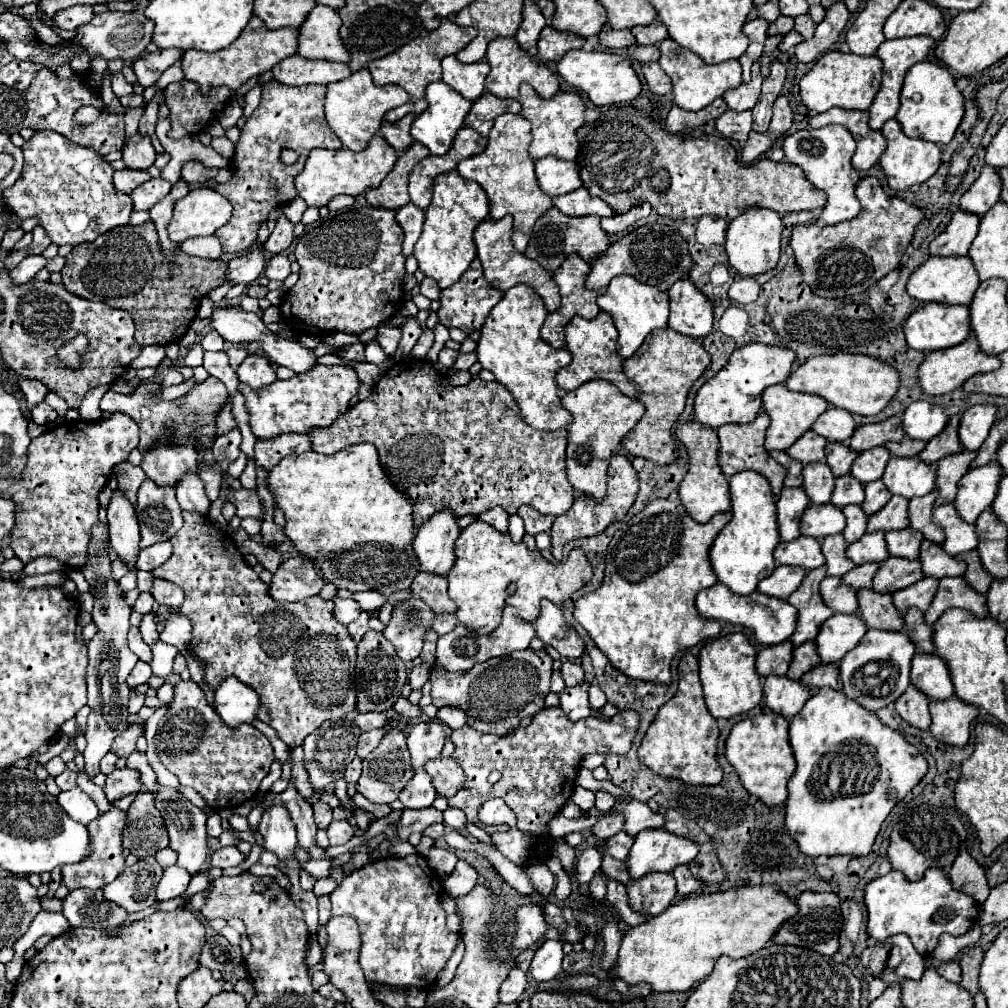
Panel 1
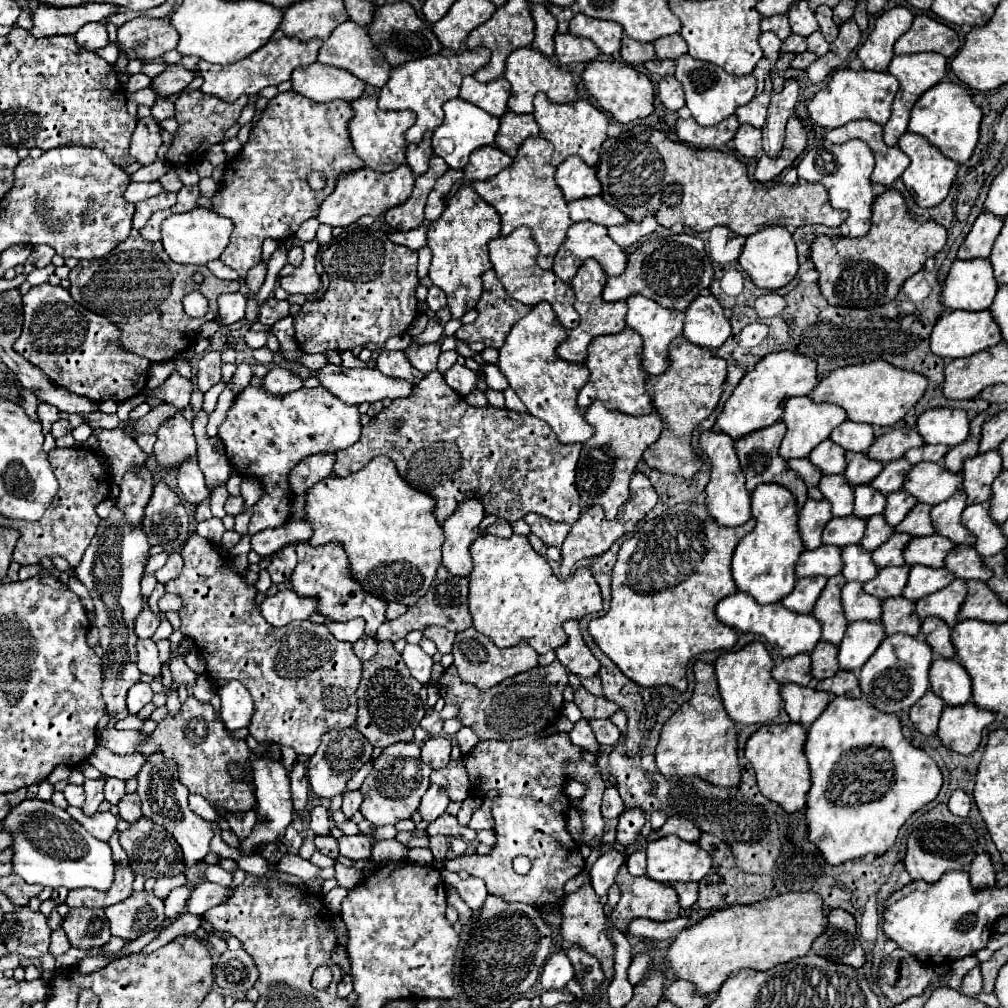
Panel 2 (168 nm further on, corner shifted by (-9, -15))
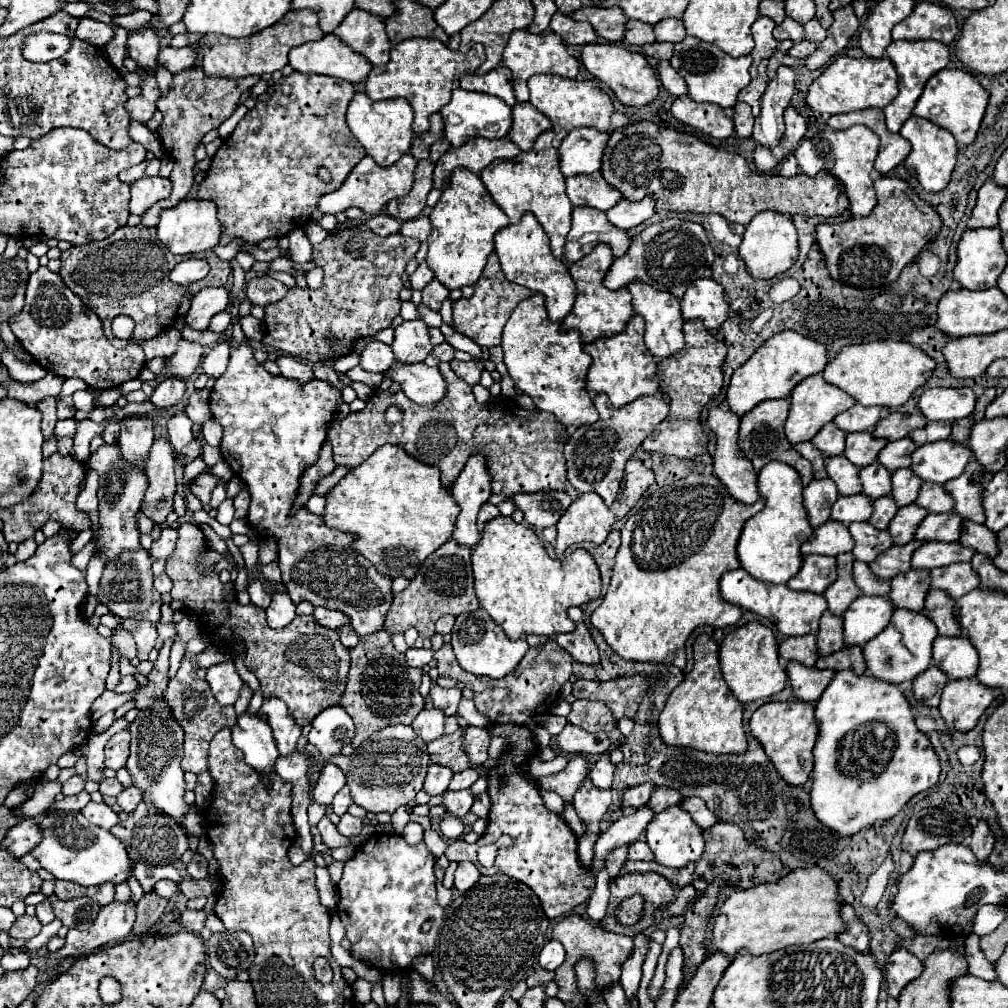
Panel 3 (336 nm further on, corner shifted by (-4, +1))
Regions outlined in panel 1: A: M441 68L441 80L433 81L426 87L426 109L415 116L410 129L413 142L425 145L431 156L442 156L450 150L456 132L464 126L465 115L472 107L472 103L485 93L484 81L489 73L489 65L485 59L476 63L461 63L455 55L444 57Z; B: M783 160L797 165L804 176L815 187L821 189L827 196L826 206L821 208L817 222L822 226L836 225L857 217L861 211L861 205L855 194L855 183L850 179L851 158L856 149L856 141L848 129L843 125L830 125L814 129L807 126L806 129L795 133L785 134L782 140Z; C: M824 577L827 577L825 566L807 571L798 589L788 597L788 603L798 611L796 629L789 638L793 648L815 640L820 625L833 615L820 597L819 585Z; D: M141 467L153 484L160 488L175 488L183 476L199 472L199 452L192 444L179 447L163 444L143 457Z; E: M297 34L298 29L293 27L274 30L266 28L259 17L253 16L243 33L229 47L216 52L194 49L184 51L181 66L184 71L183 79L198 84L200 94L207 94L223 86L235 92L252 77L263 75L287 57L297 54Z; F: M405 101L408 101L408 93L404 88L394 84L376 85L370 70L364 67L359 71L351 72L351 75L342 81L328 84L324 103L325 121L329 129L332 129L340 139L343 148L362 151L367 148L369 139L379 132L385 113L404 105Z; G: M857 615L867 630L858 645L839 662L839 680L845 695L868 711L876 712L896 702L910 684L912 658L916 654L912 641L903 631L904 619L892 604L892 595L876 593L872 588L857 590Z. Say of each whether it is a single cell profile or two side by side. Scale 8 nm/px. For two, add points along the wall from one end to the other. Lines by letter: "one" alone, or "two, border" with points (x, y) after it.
A: two, border (440, 80), (456, 90), (472, 102)
B: one
C: one
D: one
E: one
F: one
G: two, border (867, 630), (870, 628), (886, 629), (888, 631), (902, 630)

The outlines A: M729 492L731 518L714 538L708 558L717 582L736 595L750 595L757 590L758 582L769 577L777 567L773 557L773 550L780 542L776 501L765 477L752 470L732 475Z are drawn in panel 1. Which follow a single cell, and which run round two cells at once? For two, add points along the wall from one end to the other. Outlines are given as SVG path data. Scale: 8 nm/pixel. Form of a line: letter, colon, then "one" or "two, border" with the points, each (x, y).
A: one

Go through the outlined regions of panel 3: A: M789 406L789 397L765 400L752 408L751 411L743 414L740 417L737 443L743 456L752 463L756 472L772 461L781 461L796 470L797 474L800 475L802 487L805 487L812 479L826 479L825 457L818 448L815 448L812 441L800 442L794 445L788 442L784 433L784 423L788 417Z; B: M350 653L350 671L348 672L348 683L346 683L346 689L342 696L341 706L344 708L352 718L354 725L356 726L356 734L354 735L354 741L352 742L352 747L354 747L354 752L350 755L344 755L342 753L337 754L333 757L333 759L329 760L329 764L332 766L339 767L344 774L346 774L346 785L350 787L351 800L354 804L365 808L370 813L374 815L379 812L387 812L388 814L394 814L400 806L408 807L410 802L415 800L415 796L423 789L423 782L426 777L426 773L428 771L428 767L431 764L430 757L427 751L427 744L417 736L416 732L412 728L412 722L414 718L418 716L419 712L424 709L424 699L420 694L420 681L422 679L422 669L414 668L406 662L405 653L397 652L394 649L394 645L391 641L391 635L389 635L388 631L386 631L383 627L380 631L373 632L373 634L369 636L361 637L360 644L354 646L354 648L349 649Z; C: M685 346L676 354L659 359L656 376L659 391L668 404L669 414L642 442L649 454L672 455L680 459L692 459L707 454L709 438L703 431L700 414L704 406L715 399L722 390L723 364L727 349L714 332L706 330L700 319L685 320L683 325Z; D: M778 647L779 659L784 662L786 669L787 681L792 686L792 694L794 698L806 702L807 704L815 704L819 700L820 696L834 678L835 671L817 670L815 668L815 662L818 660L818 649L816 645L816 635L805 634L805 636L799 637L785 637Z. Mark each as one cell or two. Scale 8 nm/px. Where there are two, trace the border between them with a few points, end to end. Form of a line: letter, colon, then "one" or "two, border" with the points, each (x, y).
A: two, border (793, 445), (811, 465), (813, 478)
B: two, border (410, 725), (394, 724), (383, 727), (372, 733), (355, 749)
C: one
D: two, border (784, 662), (794, 659), (803, 665), (814, 667)

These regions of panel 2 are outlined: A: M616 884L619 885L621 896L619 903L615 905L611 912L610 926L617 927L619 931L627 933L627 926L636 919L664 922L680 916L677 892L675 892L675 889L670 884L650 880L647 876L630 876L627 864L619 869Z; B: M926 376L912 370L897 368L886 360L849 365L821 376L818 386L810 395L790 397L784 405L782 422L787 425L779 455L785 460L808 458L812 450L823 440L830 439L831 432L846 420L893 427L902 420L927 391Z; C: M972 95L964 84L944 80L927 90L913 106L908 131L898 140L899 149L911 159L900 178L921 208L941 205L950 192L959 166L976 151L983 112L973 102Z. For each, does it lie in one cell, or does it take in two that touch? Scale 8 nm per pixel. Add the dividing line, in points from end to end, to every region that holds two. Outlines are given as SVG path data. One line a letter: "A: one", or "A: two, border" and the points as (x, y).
A: one
B: two, border (810, 395), (811, 398), (818, 402), (836, 403), (844, 409), (848, 418)
C: two, border (908, 131), (924, 135), (944, 155), (960, 164)

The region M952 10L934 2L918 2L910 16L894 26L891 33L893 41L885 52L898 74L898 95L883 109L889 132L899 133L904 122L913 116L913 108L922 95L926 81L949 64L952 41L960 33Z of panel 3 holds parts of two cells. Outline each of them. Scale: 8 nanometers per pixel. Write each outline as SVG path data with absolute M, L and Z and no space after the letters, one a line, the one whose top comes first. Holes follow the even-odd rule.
M934 2L915 3L910 16L894 26L893 41L932 39L952 46L952 41L960 33L952 10Z
M898 40L892 41L886 48L885 55L894 63L898 74L898 95L884 109L885 124L889 132L899 133L900 127L913 116L918 98L922 95L926 81L946 68L950 62L951 46L937 40Z

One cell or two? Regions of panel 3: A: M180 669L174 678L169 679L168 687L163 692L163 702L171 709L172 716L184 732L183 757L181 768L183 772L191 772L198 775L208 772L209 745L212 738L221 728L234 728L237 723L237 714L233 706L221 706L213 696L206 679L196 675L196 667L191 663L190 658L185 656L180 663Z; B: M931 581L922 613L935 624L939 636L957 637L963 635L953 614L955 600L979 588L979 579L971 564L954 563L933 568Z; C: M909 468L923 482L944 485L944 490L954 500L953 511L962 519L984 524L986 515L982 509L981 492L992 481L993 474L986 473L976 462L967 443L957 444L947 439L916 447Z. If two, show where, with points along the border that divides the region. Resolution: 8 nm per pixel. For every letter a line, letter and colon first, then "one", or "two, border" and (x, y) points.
A: one
B: two, border (930, 590), (941, 589), (954, 601)
C: two, border (971, 456), (963, 470), (955, 477), (948, 479), (944, 484)

